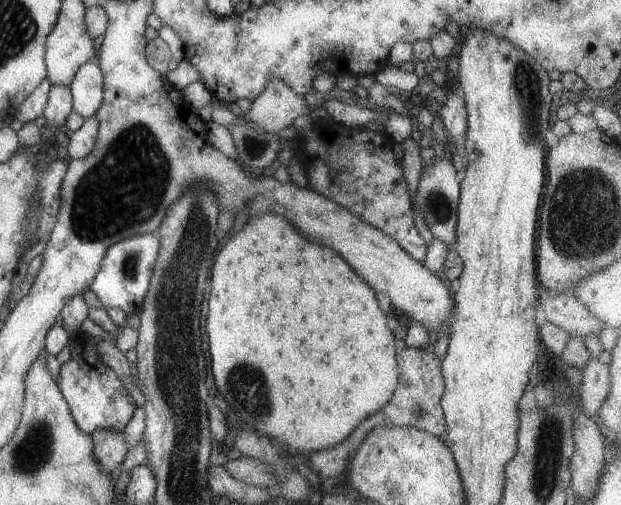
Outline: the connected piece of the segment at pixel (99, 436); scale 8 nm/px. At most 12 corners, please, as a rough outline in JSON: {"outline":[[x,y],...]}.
{"outline":[[94,429],[91,453],[109,474],[129,450],[114,429]]}

